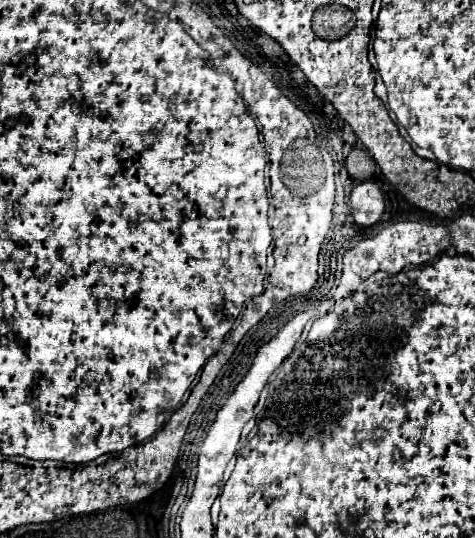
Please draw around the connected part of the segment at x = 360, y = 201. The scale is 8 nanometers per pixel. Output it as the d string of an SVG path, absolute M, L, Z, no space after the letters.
M370 180L356 184L350 194L350 210L356 225L363 228L374 226L384 214L382 190Z

